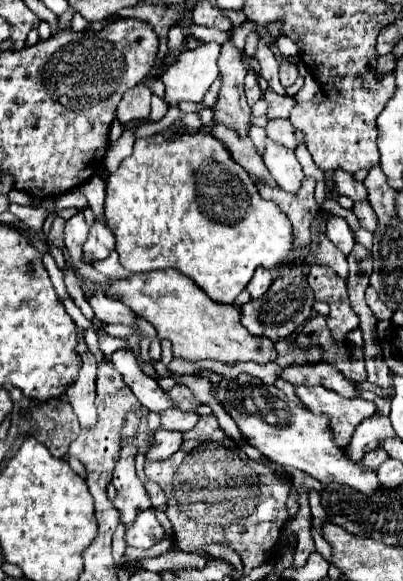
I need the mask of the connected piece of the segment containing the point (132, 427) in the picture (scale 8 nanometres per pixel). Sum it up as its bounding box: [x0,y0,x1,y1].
[113,414,151,528]

